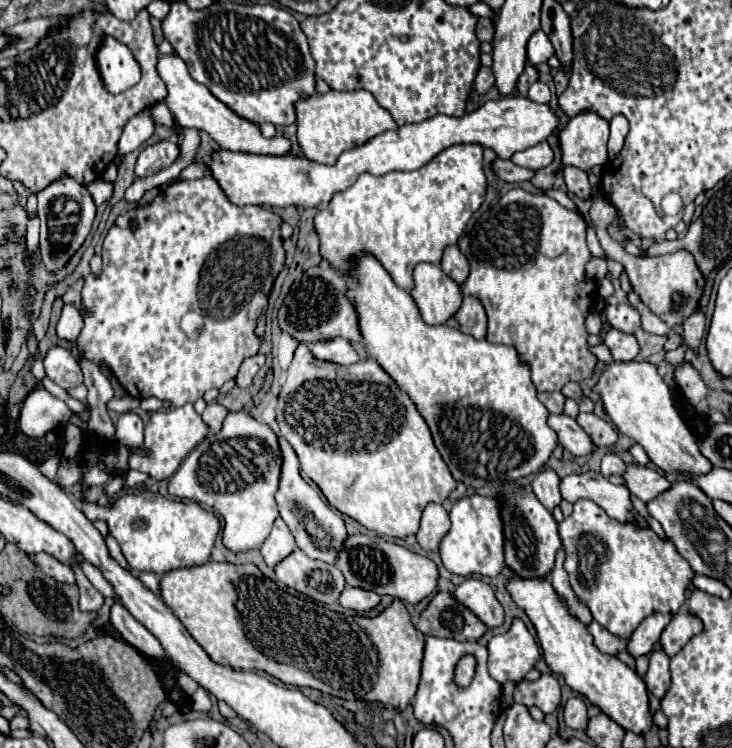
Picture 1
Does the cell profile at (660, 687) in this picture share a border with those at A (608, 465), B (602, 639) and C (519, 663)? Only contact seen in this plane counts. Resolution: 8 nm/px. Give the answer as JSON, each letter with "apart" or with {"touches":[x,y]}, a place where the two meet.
{"A":"apart","B":"apart","C":"apart"}

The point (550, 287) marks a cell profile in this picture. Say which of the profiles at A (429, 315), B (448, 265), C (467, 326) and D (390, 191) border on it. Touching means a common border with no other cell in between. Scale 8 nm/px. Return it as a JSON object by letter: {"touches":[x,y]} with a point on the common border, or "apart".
{"A":{"touches":[461,291]},"B":{"touches":[467,262]},"C":{"touches":[484,311]},"D":{"touches":[460,236]}}

